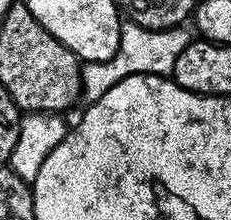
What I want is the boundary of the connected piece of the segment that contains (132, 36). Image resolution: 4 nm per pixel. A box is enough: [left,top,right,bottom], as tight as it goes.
[81,21,192,104]

